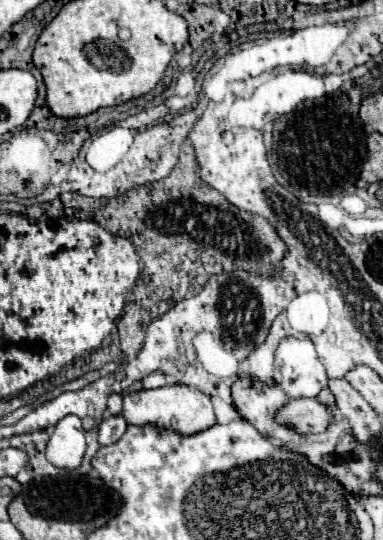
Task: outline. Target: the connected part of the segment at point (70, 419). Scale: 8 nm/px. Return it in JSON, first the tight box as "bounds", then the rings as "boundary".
{"bounds":[47,414,85,468],"boundary":[[[73,414],[55,424],[47,442],[47,460],[57,468],[77,468],[85,454],[85,436],[81,420]]]}

